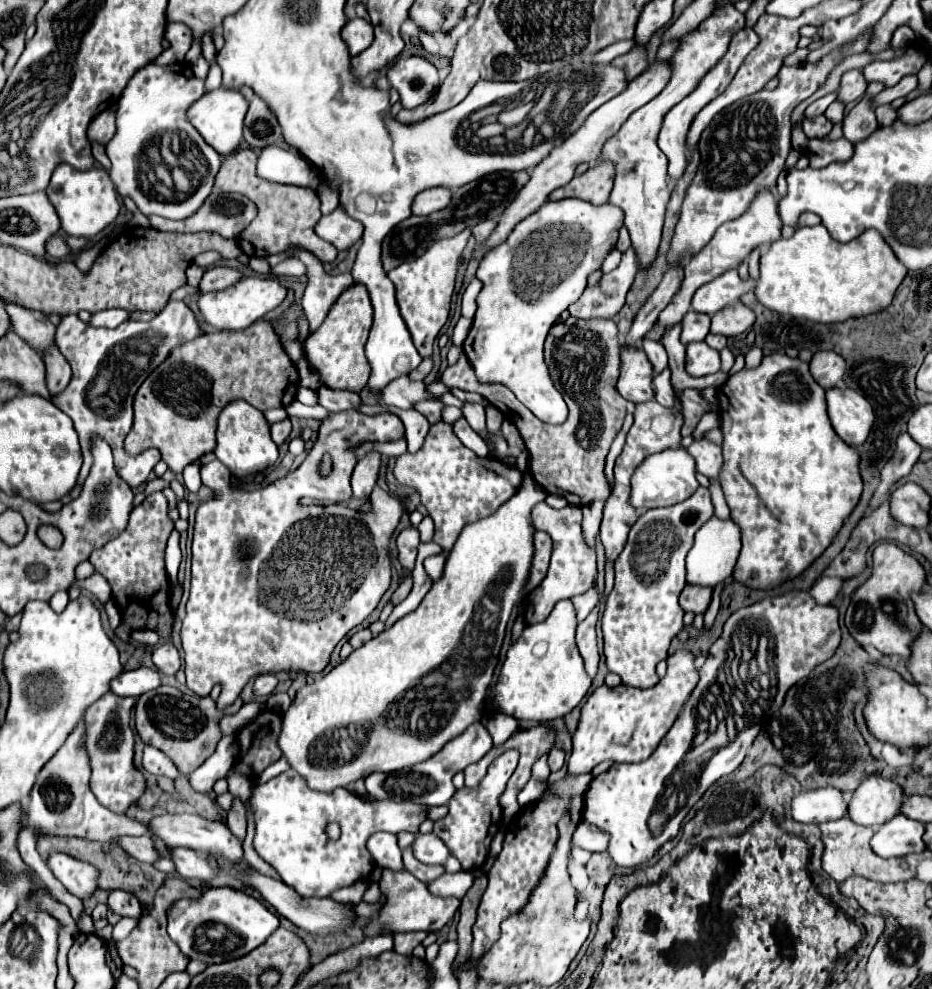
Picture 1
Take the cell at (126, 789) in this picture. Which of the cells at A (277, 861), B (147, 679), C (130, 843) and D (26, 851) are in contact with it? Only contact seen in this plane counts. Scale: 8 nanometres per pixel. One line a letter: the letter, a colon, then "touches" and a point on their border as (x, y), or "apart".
A: apart
B: touches (122, 696)
C: apart
D: touches (91, 774)

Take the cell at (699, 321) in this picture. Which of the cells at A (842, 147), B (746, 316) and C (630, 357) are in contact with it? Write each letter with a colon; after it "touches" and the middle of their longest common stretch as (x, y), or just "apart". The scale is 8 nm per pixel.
A: apart
B: touches (710, 323)
C: apart

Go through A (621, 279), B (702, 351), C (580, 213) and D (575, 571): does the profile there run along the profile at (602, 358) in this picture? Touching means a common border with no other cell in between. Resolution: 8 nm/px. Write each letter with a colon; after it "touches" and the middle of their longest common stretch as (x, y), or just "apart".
A: touches (592, 318)
B: apart
C: touches (514, 393)
D: touches (575, 505)

